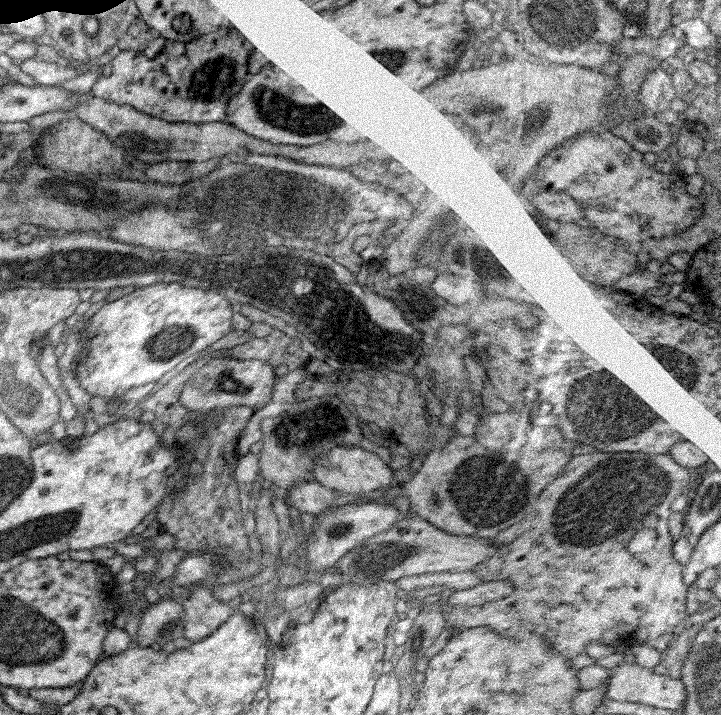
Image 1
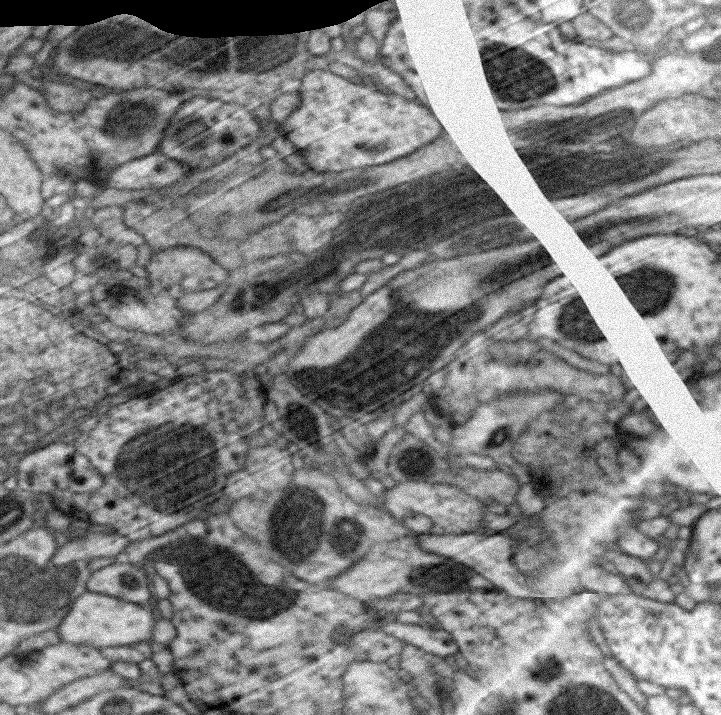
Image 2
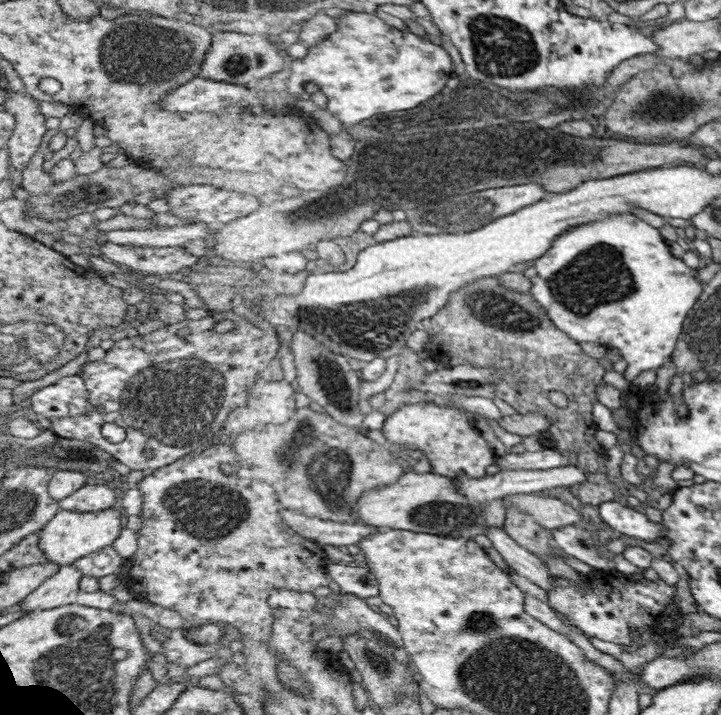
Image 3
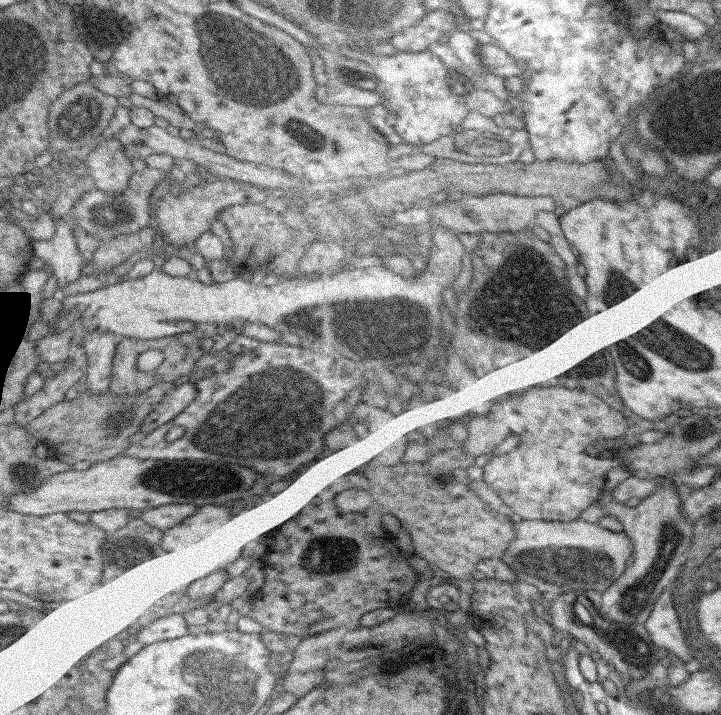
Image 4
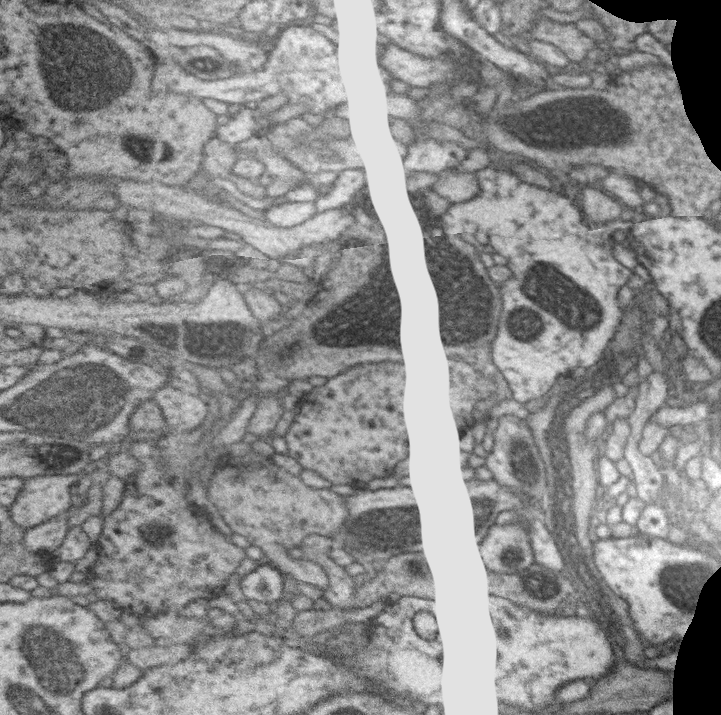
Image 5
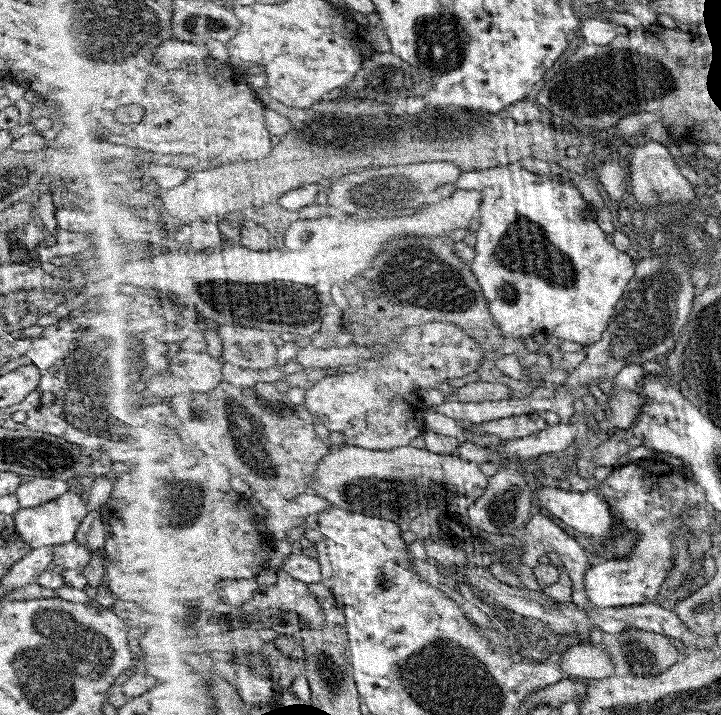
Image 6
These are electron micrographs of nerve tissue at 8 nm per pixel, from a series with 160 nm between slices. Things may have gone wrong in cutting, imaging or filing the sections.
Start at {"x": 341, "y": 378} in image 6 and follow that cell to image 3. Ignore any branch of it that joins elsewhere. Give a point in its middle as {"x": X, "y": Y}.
{"x": 452, "y": 440}

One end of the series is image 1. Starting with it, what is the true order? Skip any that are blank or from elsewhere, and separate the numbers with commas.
1, 2, 3, 6, 4, 5

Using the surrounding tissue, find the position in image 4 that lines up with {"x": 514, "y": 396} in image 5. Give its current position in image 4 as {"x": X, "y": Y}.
{"x": 630, "y": 428}

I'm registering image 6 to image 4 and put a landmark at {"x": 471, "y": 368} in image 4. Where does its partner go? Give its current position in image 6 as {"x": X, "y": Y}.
{"x": 334, "y": 330}

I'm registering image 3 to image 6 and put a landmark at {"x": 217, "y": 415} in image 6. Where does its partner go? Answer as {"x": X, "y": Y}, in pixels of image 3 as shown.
{"x": 285, "y": 450}

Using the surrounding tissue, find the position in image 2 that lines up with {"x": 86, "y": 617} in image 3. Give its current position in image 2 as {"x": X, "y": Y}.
{"x": 144, "y": 701}

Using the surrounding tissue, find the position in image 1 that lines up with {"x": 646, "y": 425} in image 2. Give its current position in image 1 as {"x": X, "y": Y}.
{"x": 132, "y": 453}

